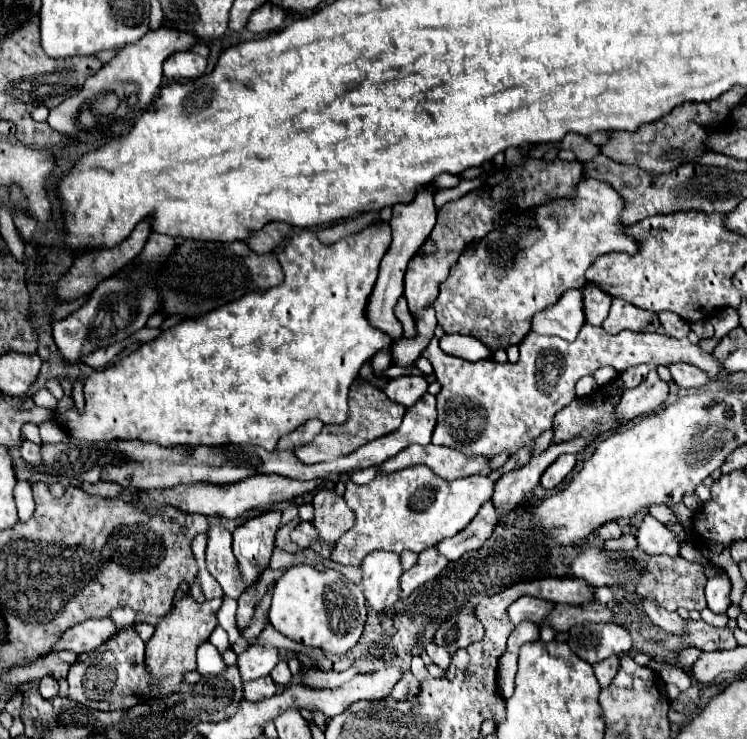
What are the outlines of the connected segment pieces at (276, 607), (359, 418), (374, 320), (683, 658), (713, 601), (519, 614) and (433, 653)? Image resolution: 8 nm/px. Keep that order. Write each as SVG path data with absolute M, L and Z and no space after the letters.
M292 566L274 584L270 624L290 640L304 646L346 654L360 638L366 620L366 600L362 590L336 570L318 572L312 566Z
M358 378L352 386L350 386L350 400L354 400L354 406L350 406L350 414L348 420L340 426L328 424L322 428L322 432L314 438L314 442L306 444L306 446L298 446L294 448L294 454L300 462L304 464L318 464L318 462L332 462L338 456L346 456L350 452L354 452L356 448L364 446L366 442L386 436L394 430L398 430L406 408L398 402L392 402L382 390L374 388L372 384L368 384L366 380Z
M420 188L414 202L410 204L396 204L392 210L392 218L390 218L390 226L392 226L392 246L386 252L386 256L382 258L380 264L380 274L376 280L376 286L372 290L372 296L368 300L368 320L372 326L378 326L380 330L388 332L392 336L392 340L398 340L402 334L402 324L394 314L394 308L398 304L398 298L404 292L404 272L408 268L410 258L414 258L414 254L418 252L420 244L430 236L434 224L436 224L436 208L434 208L434 190L428 188Z
M695 647L684 649L680 652L680 656L678 656L678 664L680 664L680 666L692 666L701 653L703 653L703 651Z
M724 572L708 580L706 602L714 614L724 614L730 608L730 580Z
M522 596L518 598L514 604L508 606L508 618L512 620L512 624L520 624L524 620L530 620L534 624L542 622L542 618L550 612L554 604L540 600L540 598L532 598L532 596Z
M428 642L426 644L426 652L428 652L428 656L432 658L432 662L434 664L438 664L440 668L448 668L450 666L450 652L448 650L444 650L442 646L438 646L438 644L434 644L434 642Z

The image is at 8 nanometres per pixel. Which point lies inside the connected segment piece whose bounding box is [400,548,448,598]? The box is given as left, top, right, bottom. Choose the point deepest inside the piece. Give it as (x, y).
(430, 563)

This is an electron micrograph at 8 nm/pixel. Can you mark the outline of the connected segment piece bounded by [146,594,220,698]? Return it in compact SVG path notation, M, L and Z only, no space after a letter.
M186 594L184 598L176 602L174 610L166 618L160 620L154 636L146 644L146 666L158 678L158 684L156 684L158 698L166 698L174 694L178 684L182 682L184 672L196 670L196 648L202 642L206 642L208 636L218 626L218 620L216 620L218 608L220 608L220 598L194 602L194 598Z

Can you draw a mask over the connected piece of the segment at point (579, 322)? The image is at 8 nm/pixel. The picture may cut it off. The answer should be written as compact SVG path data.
M568 290L566 294L562 294L562 298L554 306L548 306L546 310L534 314L534 318L532 318L532 330L534 332L546 334L546 336L558 336L558 338L564 338L568 342L572 342L578 336L582 326L584 326L582 290Z

